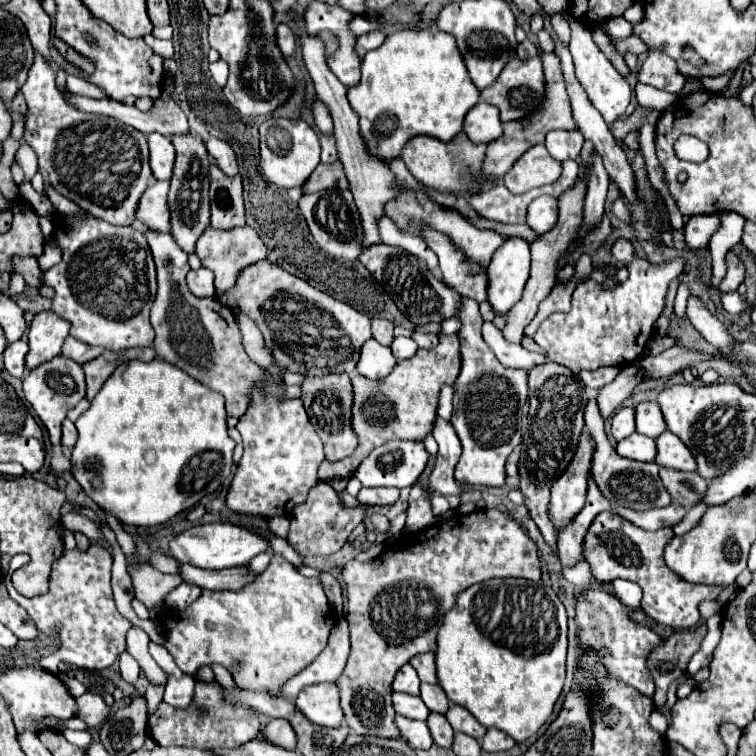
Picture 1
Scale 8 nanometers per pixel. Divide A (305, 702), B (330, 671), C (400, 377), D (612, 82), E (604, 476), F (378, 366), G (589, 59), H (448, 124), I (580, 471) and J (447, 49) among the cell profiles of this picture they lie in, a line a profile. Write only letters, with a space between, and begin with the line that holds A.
A
B
C
D G
E
F
H J
I

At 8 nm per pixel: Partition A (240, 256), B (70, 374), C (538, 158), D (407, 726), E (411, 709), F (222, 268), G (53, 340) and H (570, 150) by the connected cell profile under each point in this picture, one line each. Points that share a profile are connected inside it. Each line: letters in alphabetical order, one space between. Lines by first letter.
A F
B
C
D
E
G
H

